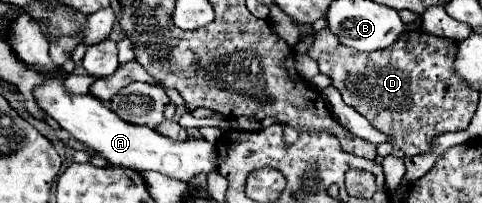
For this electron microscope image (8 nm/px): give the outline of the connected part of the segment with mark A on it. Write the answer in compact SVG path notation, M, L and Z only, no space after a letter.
M47 80L45 84L35 88L37 104L75 140L93 148L99 156L103 156L113 166L123 166L131 170L155 170L169 178L189 182L199 174L209 174L215 170L217 150L205 138L187 138L183 142L167 138L149 126L135 126L131 122L123 122L113 110L109 110L95 96L73 96L63 90L61 80Z

